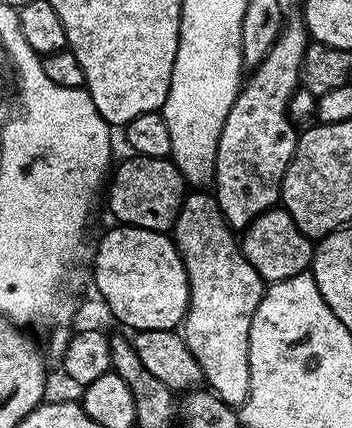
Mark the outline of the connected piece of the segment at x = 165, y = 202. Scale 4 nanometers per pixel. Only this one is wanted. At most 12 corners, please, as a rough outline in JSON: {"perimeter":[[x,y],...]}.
{"perimeter":[[171,158],[111,172],[115,222],[171,232],[186,198]]}

